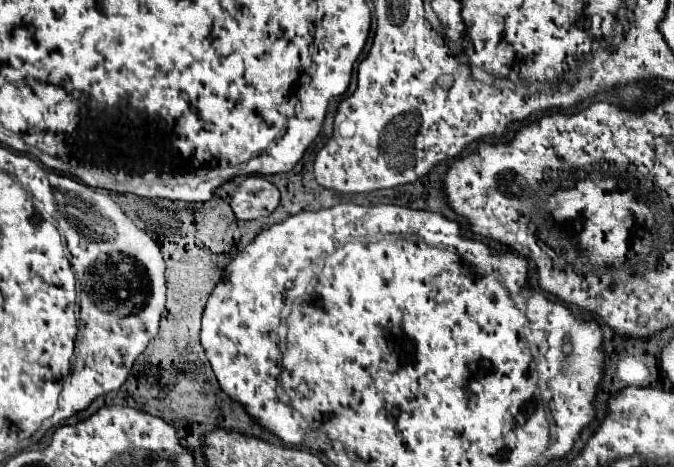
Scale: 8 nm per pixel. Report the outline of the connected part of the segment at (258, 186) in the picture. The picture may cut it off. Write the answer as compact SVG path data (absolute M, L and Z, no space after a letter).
M246 176L246 180L230 196L230 208L238 220L254 220L270 216L280 202L278 188L264 176Z

